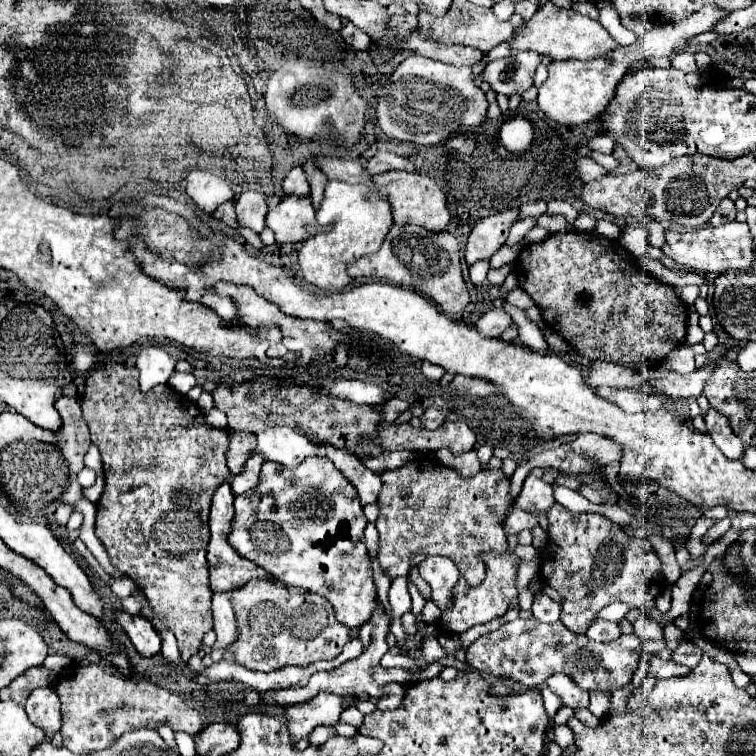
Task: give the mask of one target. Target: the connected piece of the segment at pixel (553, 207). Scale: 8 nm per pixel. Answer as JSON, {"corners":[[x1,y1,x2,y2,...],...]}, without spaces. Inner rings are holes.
{"corners":[[551,200,547,204,547,214,549,216,563,216,565,218,565,222,567,222,567,226,573,230,575,226,575,220,577,220,577,216,579,216,579,212,566,202,565,200]]}

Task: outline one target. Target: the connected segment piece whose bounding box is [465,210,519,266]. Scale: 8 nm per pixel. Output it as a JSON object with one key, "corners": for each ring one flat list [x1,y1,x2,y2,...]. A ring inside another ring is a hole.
{"corners":[[505,210,499,214,493,214,489,218,483,218,469,234,469,242,465,248,465,262,467,266,473,266,475,262,489,260,503,244,509,234,511,224,517,220,515,216,519,210]]}

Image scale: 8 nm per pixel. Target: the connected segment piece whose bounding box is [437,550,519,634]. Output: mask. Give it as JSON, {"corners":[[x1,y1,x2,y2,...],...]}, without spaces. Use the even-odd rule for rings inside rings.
{"corners":[[505,550,505,552,481,552,479,558,485,562,487,566,487,578,475,586,475,588,467,588,465,578,459,576,455,588,453,588,453,606,447,610,441,610,441,618,437,620,437,628,441,634,461,634,469,628,473,628,475,624,485,624,501,614,507,612,507,604,511,598,517,598,517,564,513,562,513,552]]}

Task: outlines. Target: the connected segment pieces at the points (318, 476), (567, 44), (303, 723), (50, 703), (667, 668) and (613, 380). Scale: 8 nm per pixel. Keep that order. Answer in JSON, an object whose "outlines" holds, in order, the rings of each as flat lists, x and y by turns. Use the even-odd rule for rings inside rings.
{"outlines":[[[309,456,295,468,277,466,277,462,263,464,259,484,235,498,235,516,227,540,241,558,261,566,269,576,275,576,277,582,293,588,305,588,327,598,337,620,347,628,361,628,377,606,373,568,363,542,365,526,367,518,355,486,343,478,329,458]],[[547,2,543,8,535,12,531,20,527,20,521,28,517,28,515,38,511,38,513,50,535,50,539,54,549,56,551,60,593,60,603,58,611,50,619,48,613,36,589,16,583,16,575,10,557,8,555,4]],[[321,692,317,698,301,704,301,706,287,708,285,716,287,716,289,734,293,734,293,738,297,742,297,740,309,736,313,732,313,728,317,728,321,724,329,726,329,722,337,722,341,712,347,706,355,706,355,704,357,704,357,698]],[[51,686,35,688,25,702,25,710,37,726,45,726,47,736,61,728,61,702]],[[651,658,651,668,641,684,643,694,649,694,649,690,653,690,653,686,657,684,657,680,663,678,677,678,677,676,685,676,689,674,691,668,689,666,681,666,673,660,661,660,661,658]],[[597,360,593,362,587,382,591,388,597,386,613,386,613,388,641,388,645,386,645,374,637,370,629,370,625,366]]]}

